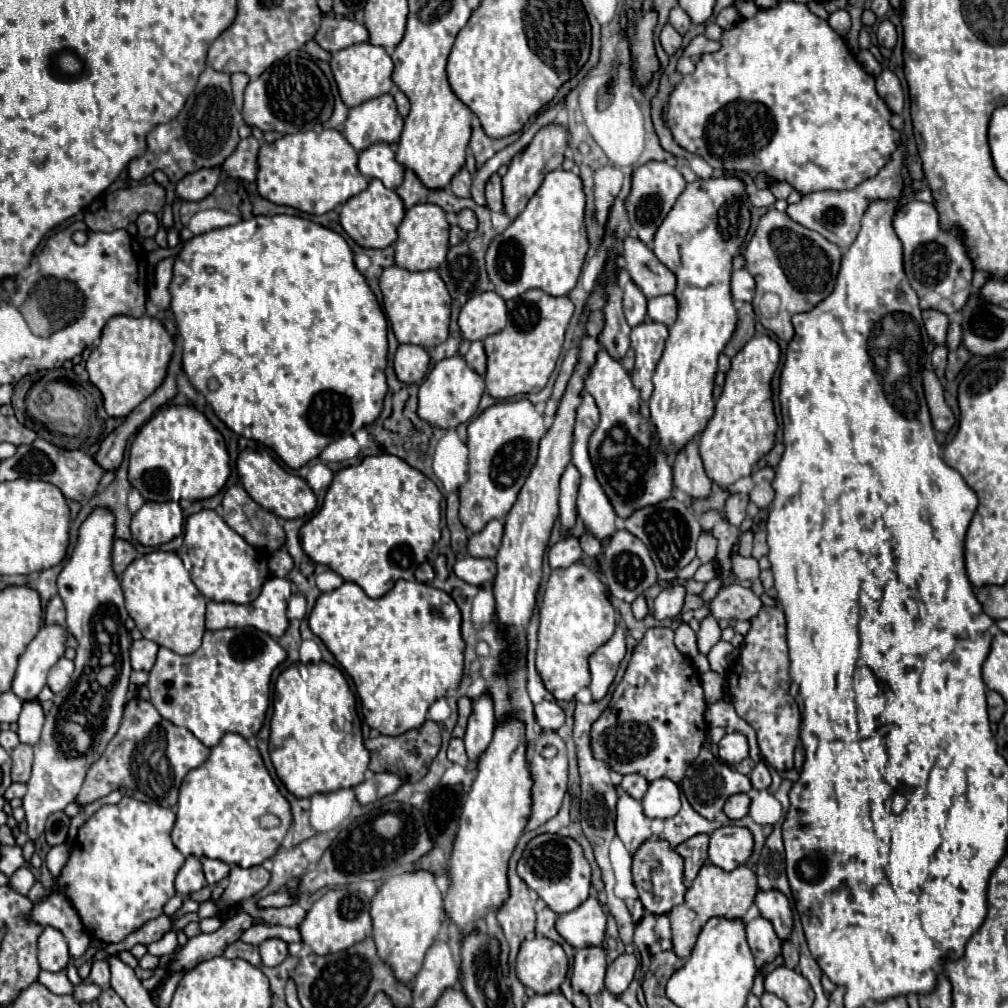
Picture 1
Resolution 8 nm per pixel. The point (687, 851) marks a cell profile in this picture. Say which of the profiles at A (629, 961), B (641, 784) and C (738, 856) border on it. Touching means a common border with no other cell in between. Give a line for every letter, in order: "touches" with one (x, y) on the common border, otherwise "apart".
A: apart
B: apart
C: touches (708, 848)

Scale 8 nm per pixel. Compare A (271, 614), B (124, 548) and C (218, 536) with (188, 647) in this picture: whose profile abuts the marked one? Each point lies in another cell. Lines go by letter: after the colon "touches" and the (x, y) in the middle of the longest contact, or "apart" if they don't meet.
A: touches (204, 616)
B: touches (128, 564)
C: touches (191, 577)

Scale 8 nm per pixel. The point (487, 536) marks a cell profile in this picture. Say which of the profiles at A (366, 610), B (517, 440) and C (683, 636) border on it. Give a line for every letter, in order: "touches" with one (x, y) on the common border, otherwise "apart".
A: apart
B: touches (486, 524)
C: apart

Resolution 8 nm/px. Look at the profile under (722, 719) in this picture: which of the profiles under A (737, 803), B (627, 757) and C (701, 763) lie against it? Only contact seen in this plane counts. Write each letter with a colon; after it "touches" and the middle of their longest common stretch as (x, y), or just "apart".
A: apart
B: touches (704, 717)
C: touches (720, 726)

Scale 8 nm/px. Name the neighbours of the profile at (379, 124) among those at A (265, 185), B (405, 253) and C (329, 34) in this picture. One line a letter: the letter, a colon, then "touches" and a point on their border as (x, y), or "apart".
A: touches (349, 143)
B: apart
C: apart

